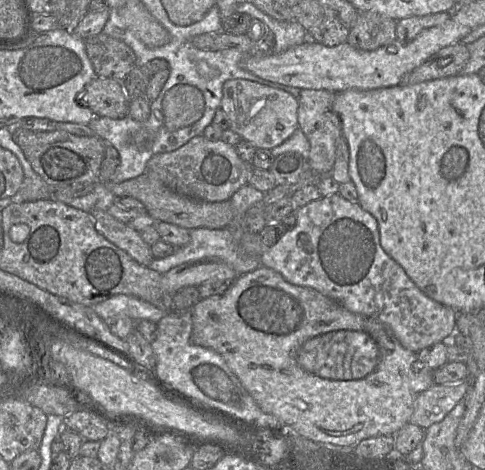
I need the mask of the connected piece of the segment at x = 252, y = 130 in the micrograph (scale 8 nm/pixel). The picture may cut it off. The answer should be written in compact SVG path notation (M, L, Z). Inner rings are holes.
M245 79L223 84L220 108L229 120L229 128L256 148L269 149L285 142L298 126L298 100L293 95Z

